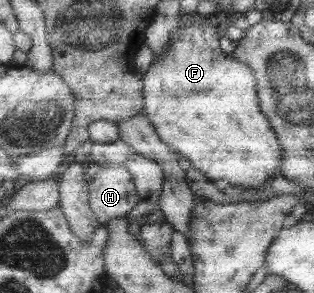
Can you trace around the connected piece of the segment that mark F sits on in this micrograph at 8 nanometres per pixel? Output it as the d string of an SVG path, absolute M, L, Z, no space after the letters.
M182 23L180 33L168 50L163 56L155 56L147 72L141 75L144 114L161 141L178 157L189 160L191 167L211 182L225 180L233 187L259 189L266 180L271 182L279 176L283 150L269 126L269 120L259 110L251 68L222 52L219 37L208 24L205 28Z

